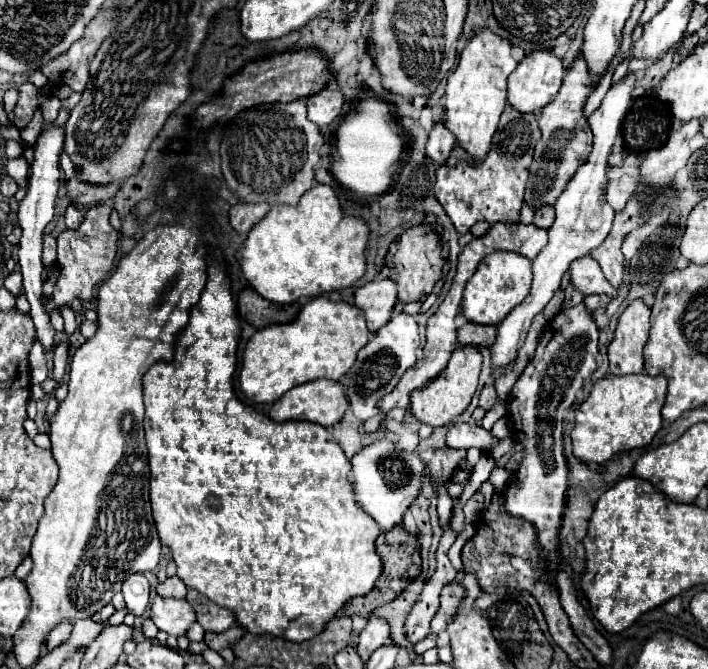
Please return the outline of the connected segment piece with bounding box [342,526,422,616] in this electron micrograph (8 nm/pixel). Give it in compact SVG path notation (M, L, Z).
M396 526L392 528L390 532L382 532L380 538L376 540L376 552L380 554L382 562L384 562L384 570L382 570L382 576L378 578L374 590L368 594L368 596L360 596L360 598L354 598L346 604L346 608L342 610L342 614L346 616L352 616L352 614L358 614L358 616L370 616L372 610L376 610L378 606L382 604L388 604L392 602L420 572L420 546L418 546L418 540L416 536L410 536L402 526Z

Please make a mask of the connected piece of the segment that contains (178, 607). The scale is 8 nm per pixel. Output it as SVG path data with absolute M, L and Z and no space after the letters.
M156 596L150 612L150 620L158 626L158 630L172 636L184 636L188 626L196 622L194 610L186 600Z

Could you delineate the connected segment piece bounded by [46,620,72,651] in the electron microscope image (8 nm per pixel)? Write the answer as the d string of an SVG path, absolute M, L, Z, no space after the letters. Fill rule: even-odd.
M67 620L61 622L48 635L47 643L46 643L48 651L52 651L57 646L66 642L71 635L71 631L72 631L72 623L68 622Z

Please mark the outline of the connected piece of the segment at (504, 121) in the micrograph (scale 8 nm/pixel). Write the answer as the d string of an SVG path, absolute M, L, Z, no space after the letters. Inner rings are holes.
M506 106L502 112L498 130L494 134L492 150L488 152L482 164L466 164L462 148L454 148L450 160L438 168L434 198L442 204L450 216L458 234L466 234L472 224L484 220L488 224L514 224L520 222L520 208L524 198L524 188L532 164L532 152L540 140L540 128L534 114L520 114L514 108Z

